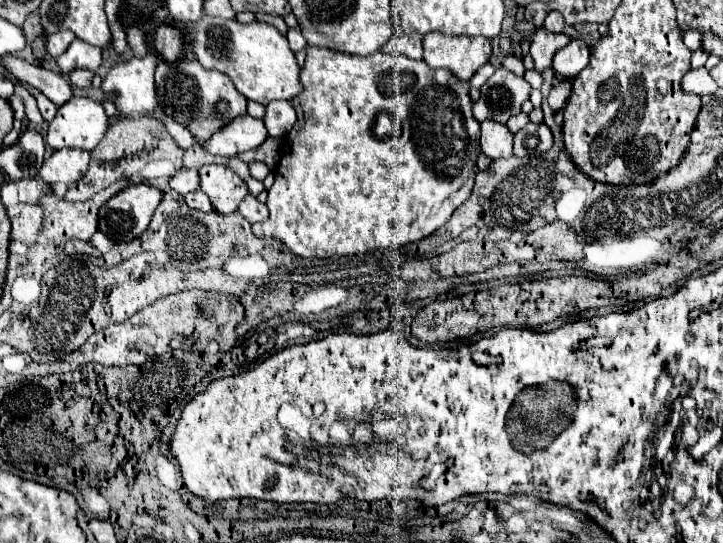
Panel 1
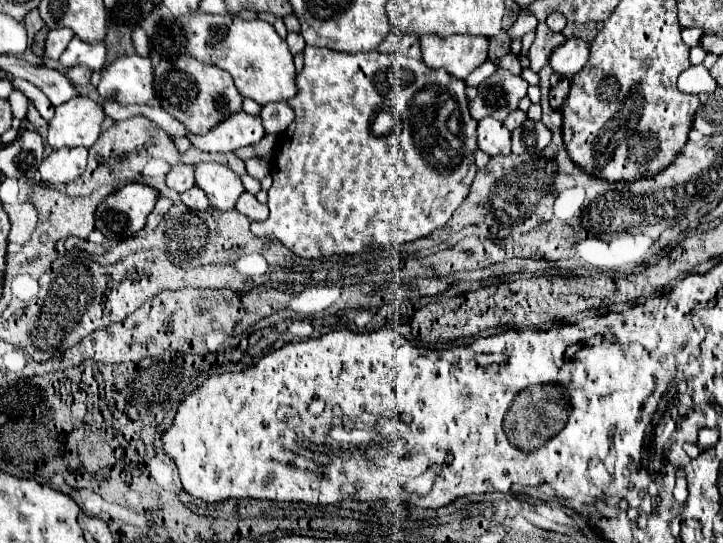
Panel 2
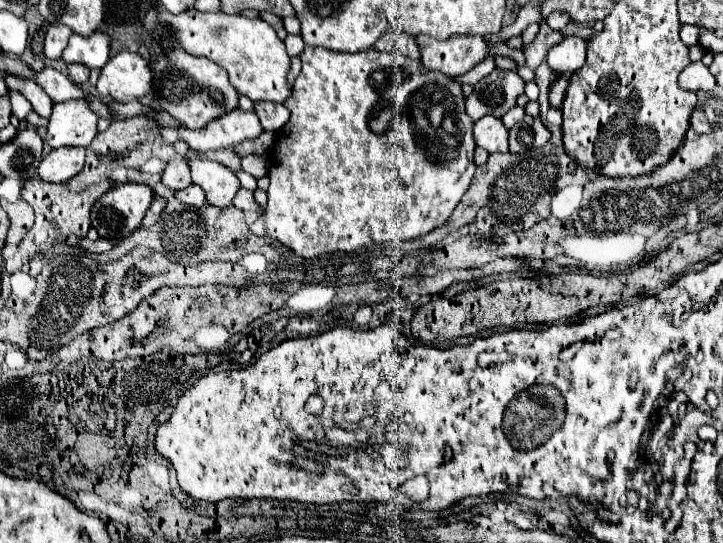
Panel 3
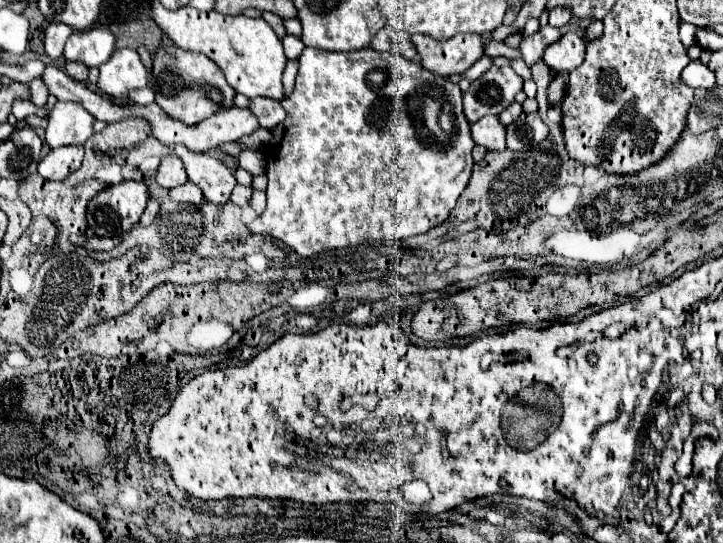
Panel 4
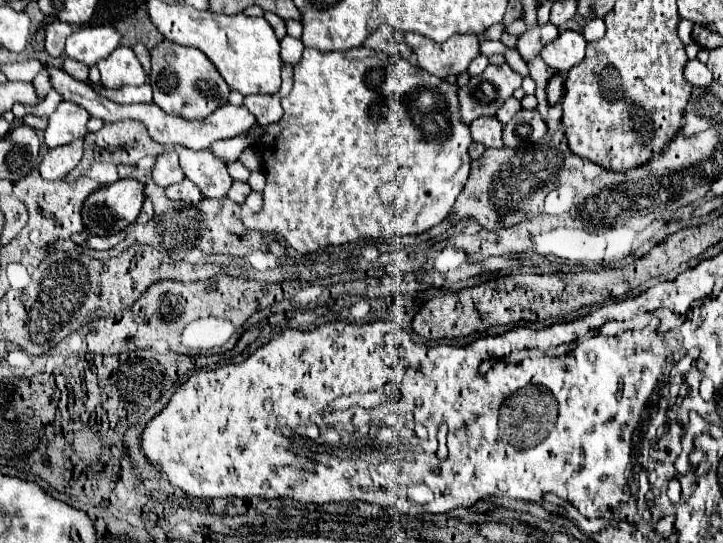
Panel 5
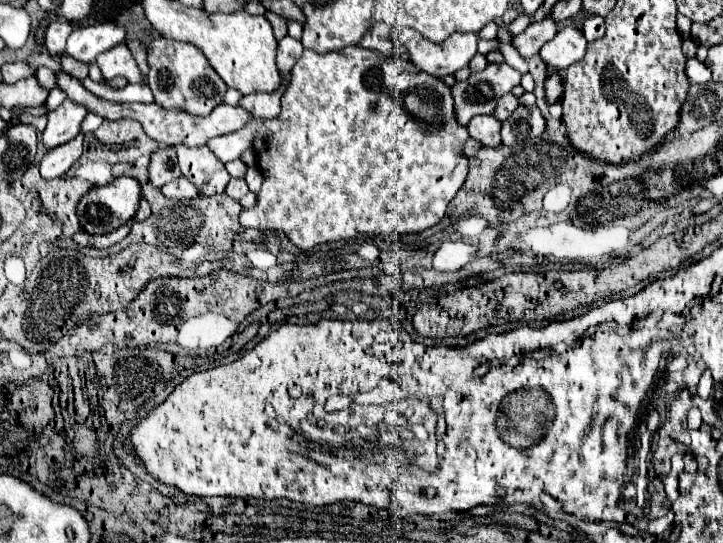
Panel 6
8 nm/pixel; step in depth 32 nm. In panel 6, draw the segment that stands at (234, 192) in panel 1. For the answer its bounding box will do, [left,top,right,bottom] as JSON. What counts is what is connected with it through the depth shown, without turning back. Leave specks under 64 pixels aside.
[176,144,230,196]

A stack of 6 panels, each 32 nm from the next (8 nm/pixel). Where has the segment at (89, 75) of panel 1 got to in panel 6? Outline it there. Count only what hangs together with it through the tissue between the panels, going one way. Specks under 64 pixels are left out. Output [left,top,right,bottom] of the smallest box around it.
[62,56,88,80]

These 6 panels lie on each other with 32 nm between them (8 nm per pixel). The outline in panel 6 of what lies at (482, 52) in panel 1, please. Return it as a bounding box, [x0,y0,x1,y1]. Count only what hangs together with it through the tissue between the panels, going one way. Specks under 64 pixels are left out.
[392,30,478,78]

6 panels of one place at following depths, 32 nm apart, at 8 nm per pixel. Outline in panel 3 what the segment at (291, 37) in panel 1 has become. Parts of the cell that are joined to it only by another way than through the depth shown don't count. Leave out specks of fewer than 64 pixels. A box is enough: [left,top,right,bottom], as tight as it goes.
[284,34,304,56]

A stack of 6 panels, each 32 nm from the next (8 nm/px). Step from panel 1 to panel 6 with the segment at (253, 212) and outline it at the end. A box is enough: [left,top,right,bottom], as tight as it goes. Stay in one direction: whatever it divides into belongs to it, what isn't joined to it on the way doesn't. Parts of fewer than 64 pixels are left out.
[226,178,250,202]

